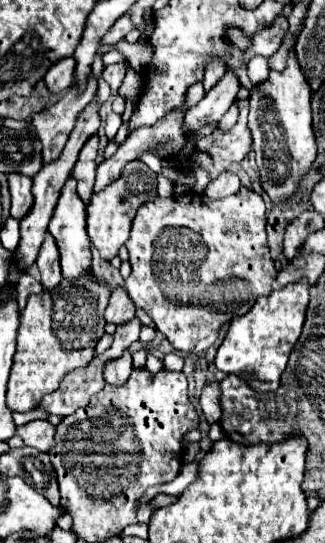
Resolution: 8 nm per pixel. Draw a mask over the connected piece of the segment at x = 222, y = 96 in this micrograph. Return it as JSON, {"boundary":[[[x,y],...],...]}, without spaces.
{"boundary":[[[227,70],[223,78],[205,94],[205,98],[185,114],[183,134],[187,136],[189,132],[199,130],[203,124],[219,122],[233,104],[237,92],[239,92],[239,78],[235,72]]]}

